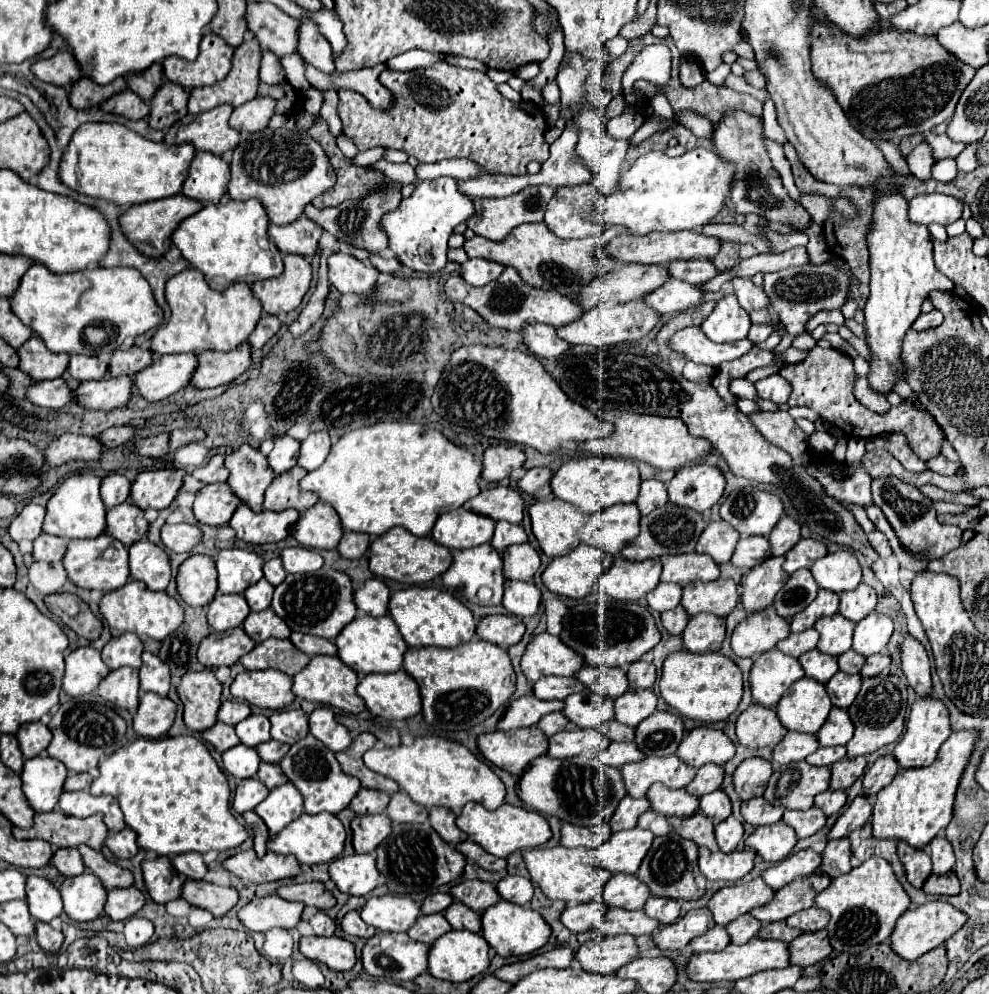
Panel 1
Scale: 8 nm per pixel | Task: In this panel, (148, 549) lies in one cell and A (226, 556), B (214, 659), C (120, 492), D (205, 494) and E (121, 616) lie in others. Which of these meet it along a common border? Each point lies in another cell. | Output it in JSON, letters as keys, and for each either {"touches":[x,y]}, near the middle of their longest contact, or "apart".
{"A":"apart","B":"apart","C":"apart","D":"apart","E":{"touches":[146,585]}}

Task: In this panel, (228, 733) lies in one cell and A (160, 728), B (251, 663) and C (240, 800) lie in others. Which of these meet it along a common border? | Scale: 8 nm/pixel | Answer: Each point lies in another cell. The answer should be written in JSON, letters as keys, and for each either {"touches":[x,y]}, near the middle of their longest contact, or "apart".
{"A":"apart","B":"apart","C":"apart"}

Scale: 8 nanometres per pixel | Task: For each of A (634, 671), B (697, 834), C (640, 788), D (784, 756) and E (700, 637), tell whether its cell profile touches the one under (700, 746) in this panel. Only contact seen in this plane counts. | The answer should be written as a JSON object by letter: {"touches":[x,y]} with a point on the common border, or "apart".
{"A":"apart","B":"apart","C":{"touches":[684,761]},"D":"apart","E":"apart"}

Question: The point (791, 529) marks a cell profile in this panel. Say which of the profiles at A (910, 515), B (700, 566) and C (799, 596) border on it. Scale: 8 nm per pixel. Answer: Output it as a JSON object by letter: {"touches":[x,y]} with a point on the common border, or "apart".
{"A":"apart","B":"apart","C":"apart"}

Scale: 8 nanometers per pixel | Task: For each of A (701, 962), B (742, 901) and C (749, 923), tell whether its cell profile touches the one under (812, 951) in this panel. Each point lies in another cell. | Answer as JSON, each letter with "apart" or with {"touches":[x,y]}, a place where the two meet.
{"A":{"touches":[788,954]},"B":"apart","C":"apart"}

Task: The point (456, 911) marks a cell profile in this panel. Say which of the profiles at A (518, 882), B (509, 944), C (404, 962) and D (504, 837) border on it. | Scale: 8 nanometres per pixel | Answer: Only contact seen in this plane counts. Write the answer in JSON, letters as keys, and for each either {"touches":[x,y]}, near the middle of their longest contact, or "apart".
{"A":"apart","B":{"touches":[480,922]},"C":"apart","D":"apart"}

